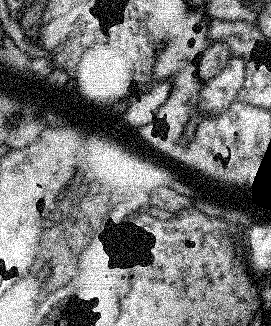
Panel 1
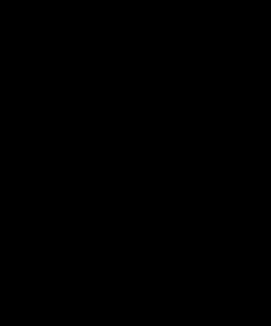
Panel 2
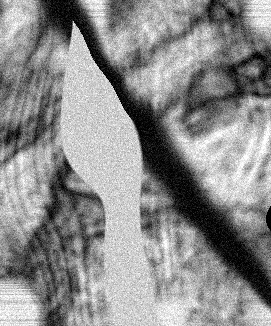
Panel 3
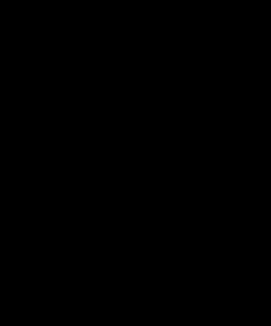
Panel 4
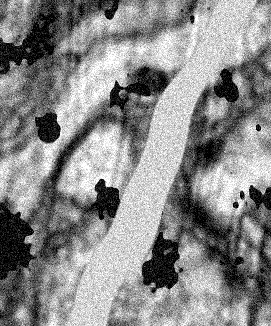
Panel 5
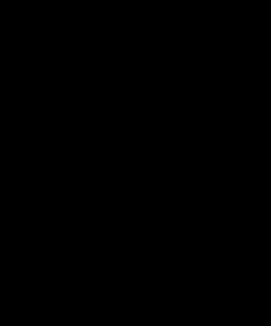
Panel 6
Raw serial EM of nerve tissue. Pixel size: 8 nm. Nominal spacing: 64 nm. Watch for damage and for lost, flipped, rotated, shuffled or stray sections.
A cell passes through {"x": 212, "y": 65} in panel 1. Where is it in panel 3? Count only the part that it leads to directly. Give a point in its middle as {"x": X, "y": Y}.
{"x": 219, "y": 83}

